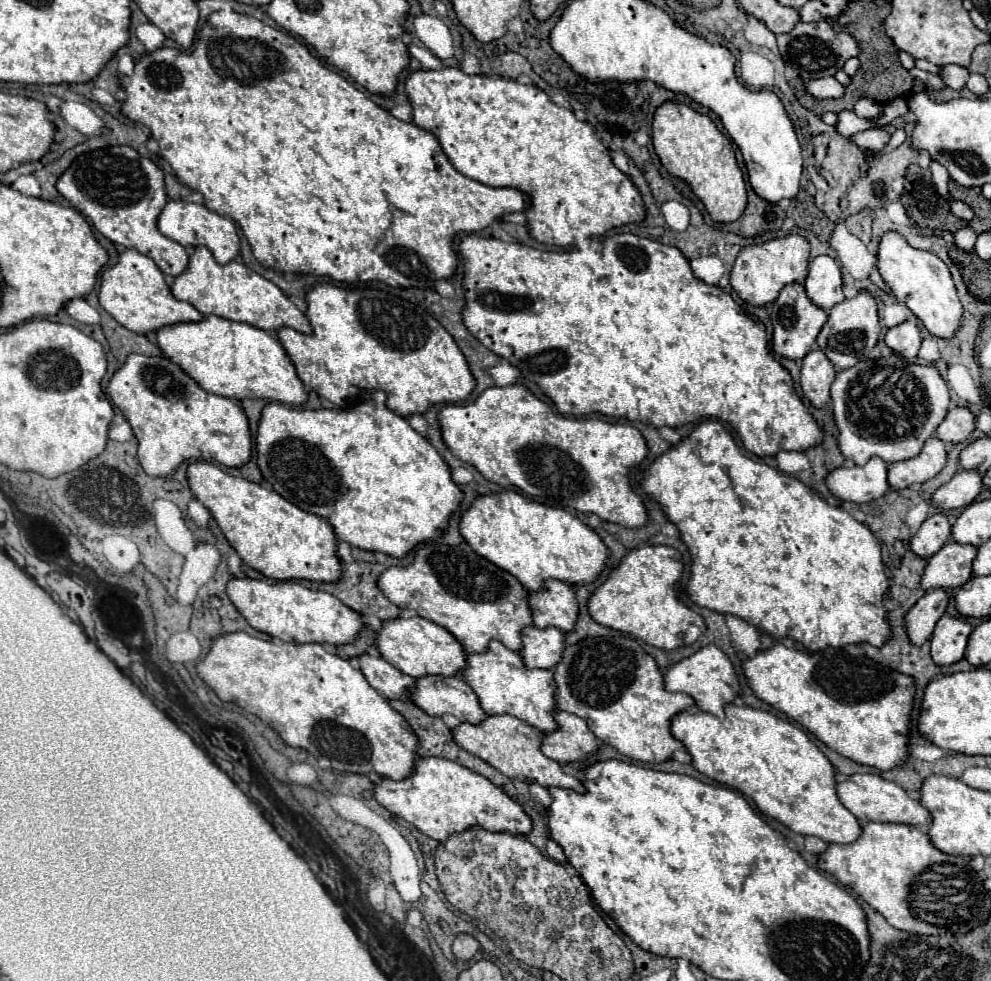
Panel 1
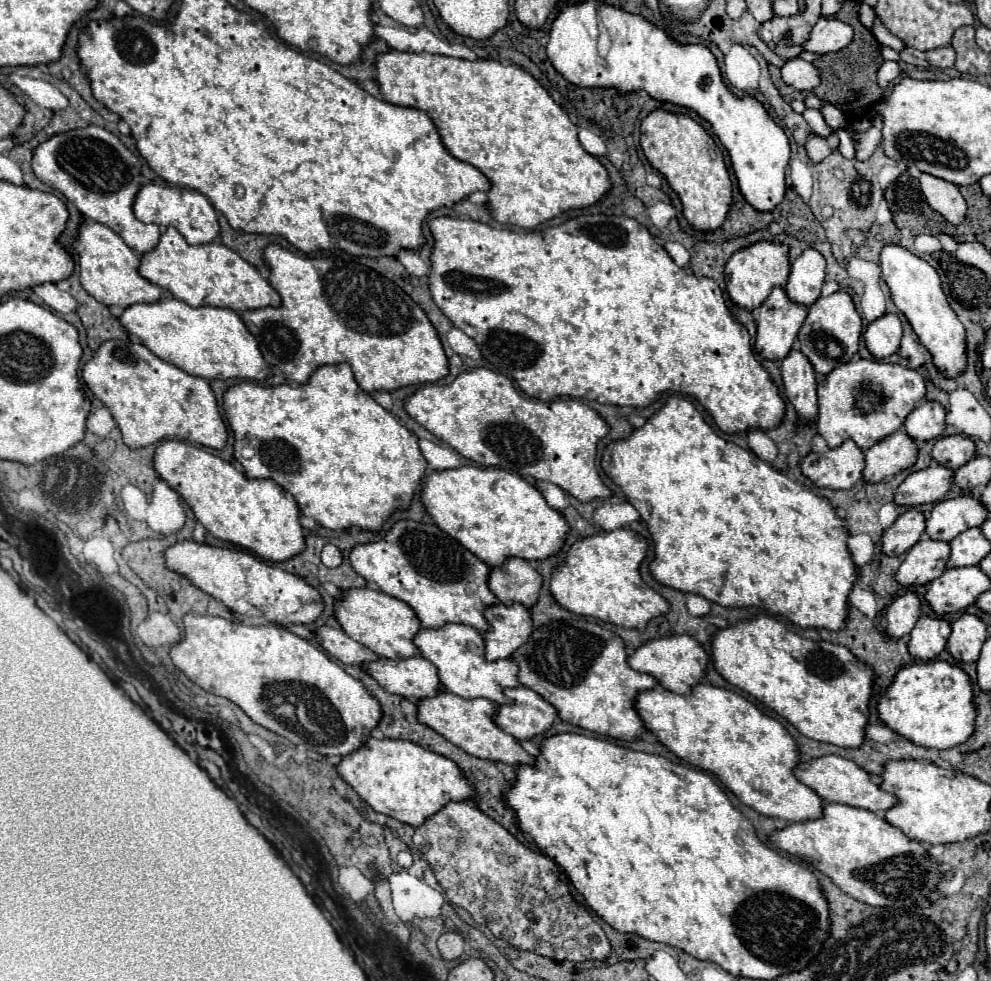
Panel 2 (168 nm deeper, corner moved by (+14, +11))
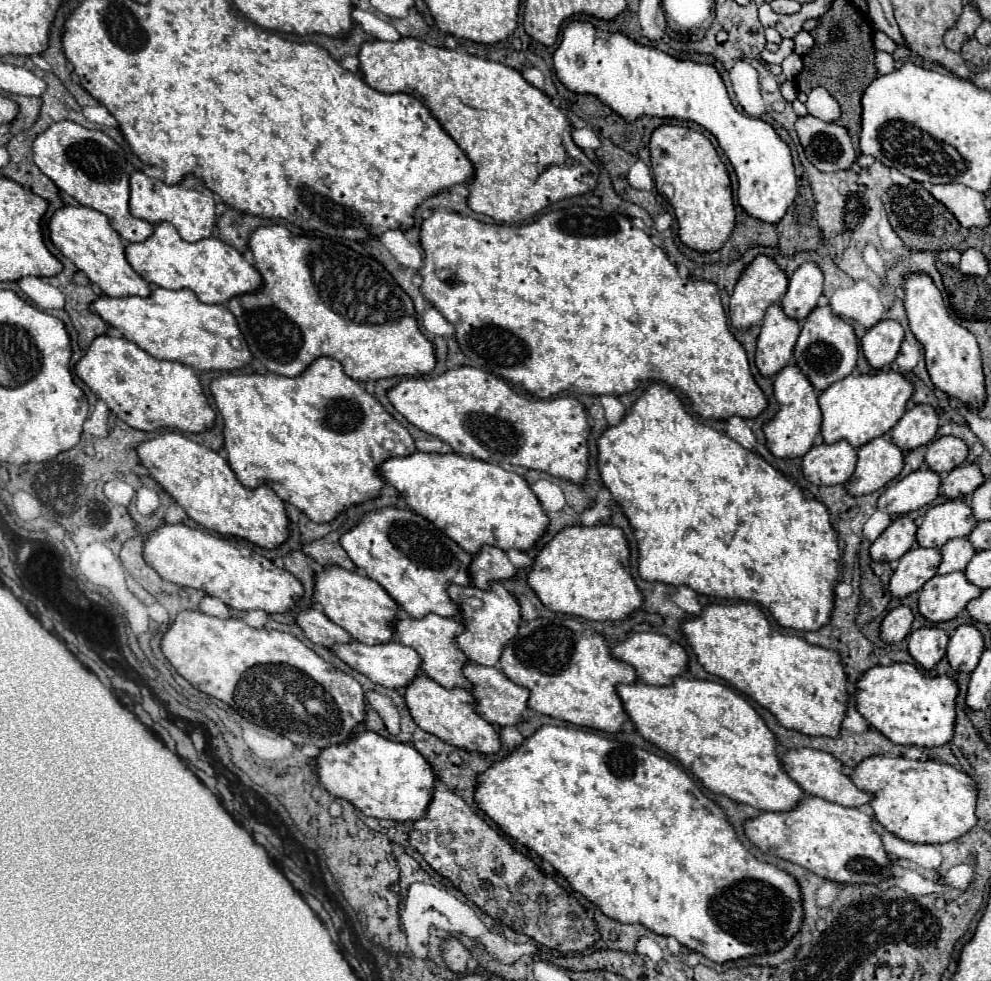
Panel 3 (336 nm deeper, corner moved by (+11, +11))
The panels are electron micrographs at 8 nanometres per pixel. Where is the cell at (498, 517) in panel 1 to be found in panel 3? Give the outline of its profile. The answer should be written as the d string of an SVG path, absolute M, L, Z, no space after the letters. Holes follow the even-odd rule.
M417 451L409 457L387 459L379 467L379 475L403 495L415 513L429 519L471 555L479 553L483 545L499 547L503 551L529 551L549 525L549 517L529 483L517 473L505 471L493 463L483 463L463 455Z

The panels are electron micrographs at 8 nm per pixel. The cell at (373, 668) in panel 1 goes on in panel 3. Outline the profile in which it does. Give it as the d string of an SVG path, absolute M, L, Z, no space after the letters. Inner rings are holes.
M319 607L299 613L297 625L303 629L305 637L309 641L313 641L315 645L331 647L335 643L351 643L353 641L353 637L343 627L339 627L331 619L327 619L327 615Z

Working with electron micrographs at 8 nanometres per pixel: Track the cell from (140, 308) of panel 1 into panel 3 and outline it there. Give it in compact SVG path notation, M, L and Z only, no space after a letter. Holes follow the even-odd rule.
M65 205L63 209L55 211L55 215L51 217L49 233L51 233L53 245L67 259L71 259L75 267L83 271L93 285L99 285L99 289L105 295L109 297L129 297L129 295L149 297L151 295L151 285L133 271L133 267L125 257L125 241L111 227L109 219L103 213L89 207Z

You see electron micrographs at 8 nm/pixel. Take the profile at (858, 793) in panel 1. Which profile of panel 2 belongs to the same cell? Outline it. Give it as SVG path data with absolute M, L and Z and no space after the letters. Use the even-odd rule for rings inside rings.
M822 755L810 761L800 761L794 767L794 775L798 781L802 781L812 791L816 791L824 803L844 803L874 813L884 813L896 803L896 797L892 797L892 793L880 789L880 785L876 785L870 779L870 775L864 773L864 769L860 769L854 761L848 761L840 755Z

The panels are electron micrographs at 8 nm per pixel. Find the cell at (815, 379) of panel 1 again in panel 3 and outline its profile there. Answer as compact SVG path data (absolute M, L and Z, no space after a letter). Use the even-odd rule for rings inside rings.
M797 365L783 367L773 377L773 387L781 409L775 415L775 419L763 429L767 437L767 445L775 457L803 457L811 449L813 439L821 427L821 409L817 405L817 389L811 385L807 375Z

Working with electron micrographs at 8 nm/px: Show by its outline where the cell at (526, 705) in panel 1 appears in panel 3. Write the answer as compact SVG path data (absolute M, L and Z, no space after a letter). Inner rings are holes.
M427 615L425 619L401 617L395 621L395 635L399 637L399 641L407 647L413 647L421 655L423 671L445 689L471 689L471 683L463 675L463 667L469 663L469 659L463 657L463 651L459 649L459 645L455 645L455 633L459 633L459 629L463 629L463 625L459 625L459 619L445 619L439 615Z

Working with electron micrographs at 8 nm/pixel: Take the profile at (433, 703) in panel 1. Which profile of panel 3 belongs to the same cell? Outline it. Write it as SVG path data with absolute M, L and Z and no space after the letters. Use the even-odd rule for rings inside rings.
M353 641L349 645L333 645L331 651L343 659L351 669L367 675L373 683L377 685L383 685L387 689L405 689L409 687L415 677L419 675L419 653L415 653L415 649L411 647L405 647L397 641L391 641L387 645L365 645L365 643L359 643L359 641Z

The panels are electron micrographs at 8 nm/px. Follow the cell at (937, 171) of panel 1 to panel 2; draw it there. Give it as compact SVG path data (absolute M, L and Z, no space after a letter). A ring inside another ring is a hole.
M922 173L920 187L922 187L922 195L928 201L928 205L936 209L940 215L944 215L952 225L960 225L964 221L966 201L954 183Z

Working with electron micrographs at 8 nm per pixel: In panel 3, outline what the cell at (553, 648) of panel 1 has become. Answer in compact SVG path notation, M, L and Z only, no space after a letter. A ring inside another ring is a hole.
M495 583L491 591L481 591L477 587L459 587L459 585L451 585L449 587L449 597L459 605L461 609L461 621L465 625L465 633L457 637L457 645L459 649L477 665L485 665L485 667L493 667L501 653L503 653L503 645L507 645L507 641L511 637L515 637L515 633L519 631L519 623L521 623L521 609L517 599L501 585ZM459 593L465 593L467 597L477 597L483 601L481 609L473 609L465 599L461 599Z

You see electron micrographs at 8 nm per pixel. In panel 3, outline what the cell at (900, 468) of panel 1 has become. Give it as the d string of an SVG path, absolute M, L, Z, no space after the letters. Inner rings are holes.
M889 435L863 445L857 457L857 469L847 483L847 491L851 495L867 495L881 489L903 469L903 451Z

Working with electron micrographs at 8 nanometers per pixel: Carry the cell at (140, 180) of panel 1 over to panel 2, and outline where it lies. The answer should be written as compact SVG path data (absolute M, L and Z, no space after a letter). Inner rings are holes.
M98 125L56 133L34 149L32 169L40 181L72 201L84 217L108 225L136 253L142 255L156 247L162 233L160 227L146 225L132 213L132 203L140 189L140 161L114 133Z

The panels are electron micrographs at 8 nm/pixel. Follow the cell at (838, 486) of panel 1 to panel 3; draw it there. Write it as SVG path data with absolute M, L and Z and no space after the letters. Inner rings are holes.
M849 441L811 447L801 461L803 475L813 485L845 485L857 467L857 449Z

